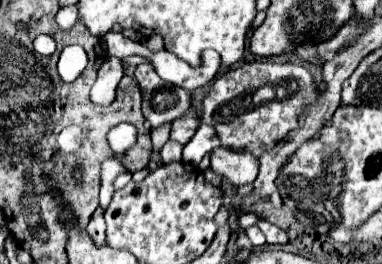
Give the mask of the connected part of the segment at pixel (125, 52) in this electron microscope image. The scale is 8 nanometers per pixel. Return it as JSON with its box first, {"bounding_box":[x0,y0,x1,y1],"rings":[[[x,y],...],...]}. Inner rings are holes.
{"bounding_box":[102,32,142,60],"rings":[[[108,32],[104,38],[102,38],[104,46],[106,46],[106,52],[110,56],[116,56],[120,60],[128,58],[128,56],[142,56],[142,44],[140,42],[132,42],[130,38],[122,36],[120,32]]]}

